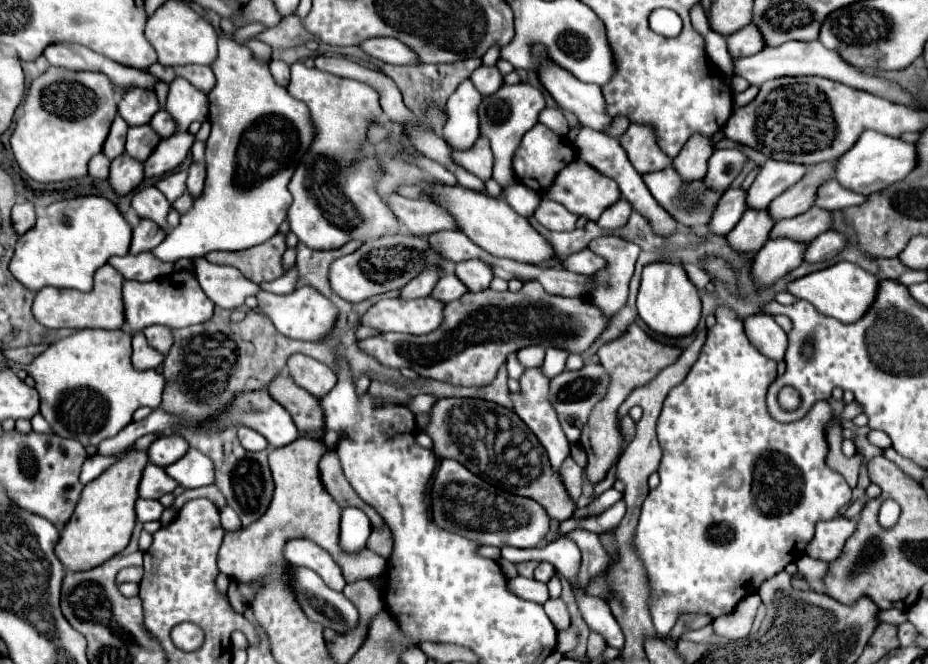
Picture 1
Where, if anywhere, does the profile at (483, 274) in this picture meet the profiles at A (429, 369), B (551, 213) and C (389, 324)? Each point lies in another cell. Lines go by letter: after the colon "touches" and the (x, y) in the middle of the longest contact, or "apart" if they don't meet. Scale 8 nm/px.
A: touches (477, 292)
B: apart
C: apart

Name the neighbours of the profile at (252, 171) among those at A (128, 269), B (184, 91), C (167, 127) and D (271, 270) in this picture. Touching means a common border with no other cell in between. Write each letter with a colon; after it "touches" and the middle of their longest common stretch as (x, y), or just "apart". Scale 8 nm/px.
A: touches (160, 260)
B: touches (208, 106)
C: apart
D: touches (241, 249)

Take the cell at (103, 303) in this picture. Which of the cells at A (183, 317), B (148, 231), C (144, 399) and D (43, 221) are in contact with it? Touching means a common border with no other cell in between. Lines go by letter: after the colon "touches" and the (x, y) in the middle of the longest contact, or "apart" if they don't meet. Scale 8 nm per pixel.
A: touches (122, 304)
B: apart
C: touches (100, 328)
D: touches (73, 288)

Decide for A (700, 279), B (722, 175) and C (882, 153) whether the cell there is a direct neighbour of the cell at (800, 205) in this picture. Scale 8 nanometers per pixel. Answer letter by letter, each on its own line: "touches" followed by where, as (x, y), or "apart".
A: apart
B: apart
C: touches (833, 169)

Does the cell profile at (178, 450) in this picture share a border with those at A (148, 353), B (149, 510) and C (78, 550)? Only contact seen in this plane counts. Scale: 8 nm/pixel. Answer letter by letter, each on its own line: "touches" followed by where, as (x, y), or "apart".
A: apart
B: apart
C: touches (146, 455)

